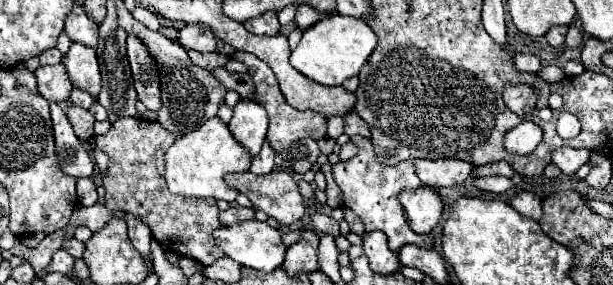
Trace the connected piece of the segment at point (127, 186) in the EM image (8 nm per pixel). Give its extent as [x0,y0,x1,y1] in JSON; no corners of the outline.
[93,118,225,268]

